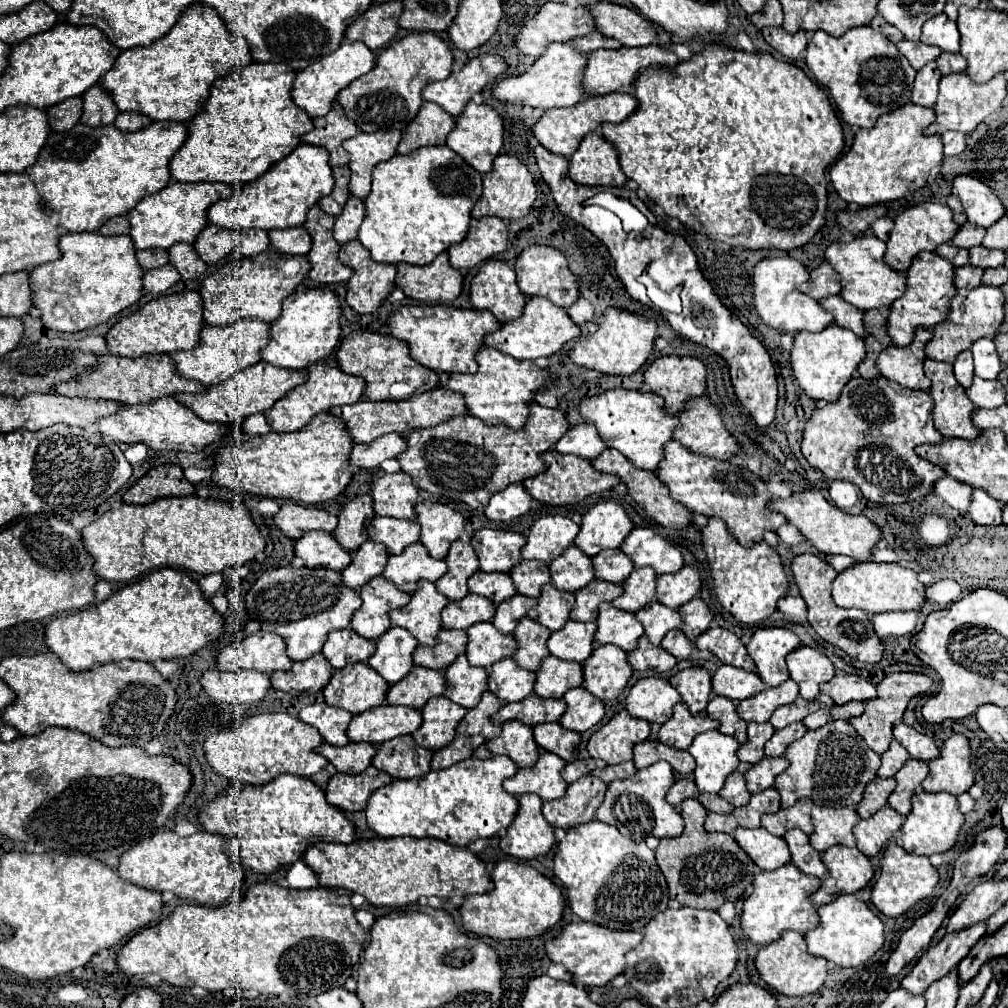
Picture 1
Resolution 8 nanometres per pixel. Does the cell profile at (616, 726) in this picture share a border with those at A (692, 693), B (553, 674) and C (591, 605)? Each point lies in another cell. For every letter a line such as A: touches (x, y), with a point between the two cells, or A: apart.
A: apart
B: apart
C: apart

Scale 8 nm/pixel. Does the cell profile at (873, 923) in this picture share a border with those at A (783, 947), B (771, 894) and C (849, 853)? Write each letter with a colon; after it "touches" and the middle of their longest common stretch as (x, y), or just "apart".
A: touches (812, 952)
B: touches (817, 923)
C: touches (835, 897)

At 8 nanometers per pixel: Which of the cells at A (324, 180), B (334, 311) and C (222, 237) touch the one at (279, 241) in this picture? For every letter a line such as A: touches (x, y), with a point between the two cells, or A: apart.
A: touches (285, 228)
B: apart
C: apart

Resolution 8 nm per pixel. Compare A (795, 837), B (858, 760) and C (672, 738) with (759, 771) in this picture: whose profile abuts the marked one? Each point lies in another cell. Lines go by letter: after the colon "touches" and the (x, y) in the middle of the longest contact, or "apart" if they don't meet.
A: apart
B: touches (781, 772)
C: apart

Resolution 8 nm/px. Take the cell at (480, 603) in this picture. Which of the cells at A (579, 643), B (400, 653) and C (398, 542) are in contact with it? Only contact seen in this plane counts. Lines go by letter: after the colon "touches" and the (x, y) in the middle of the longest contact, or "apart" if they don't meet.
A: apart
B: apart
C: apart

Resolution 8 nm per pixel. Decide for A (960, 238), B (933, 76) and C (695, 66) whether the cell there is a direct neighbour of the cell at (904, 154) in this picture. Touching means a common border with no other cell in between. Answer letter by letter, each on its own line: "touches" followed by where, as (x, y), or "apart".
A: apart
B: touches (921, 105)
C: touches (835, 159)

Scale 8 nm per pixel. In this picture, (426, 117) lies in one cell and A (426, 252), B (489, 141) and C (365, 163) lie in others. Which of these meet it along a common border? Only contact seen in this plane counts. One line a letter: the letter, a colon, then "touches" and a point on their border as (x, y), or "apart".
A: touches (420, 148)
B: touches (450, 130)
C: touches (398, 143)

